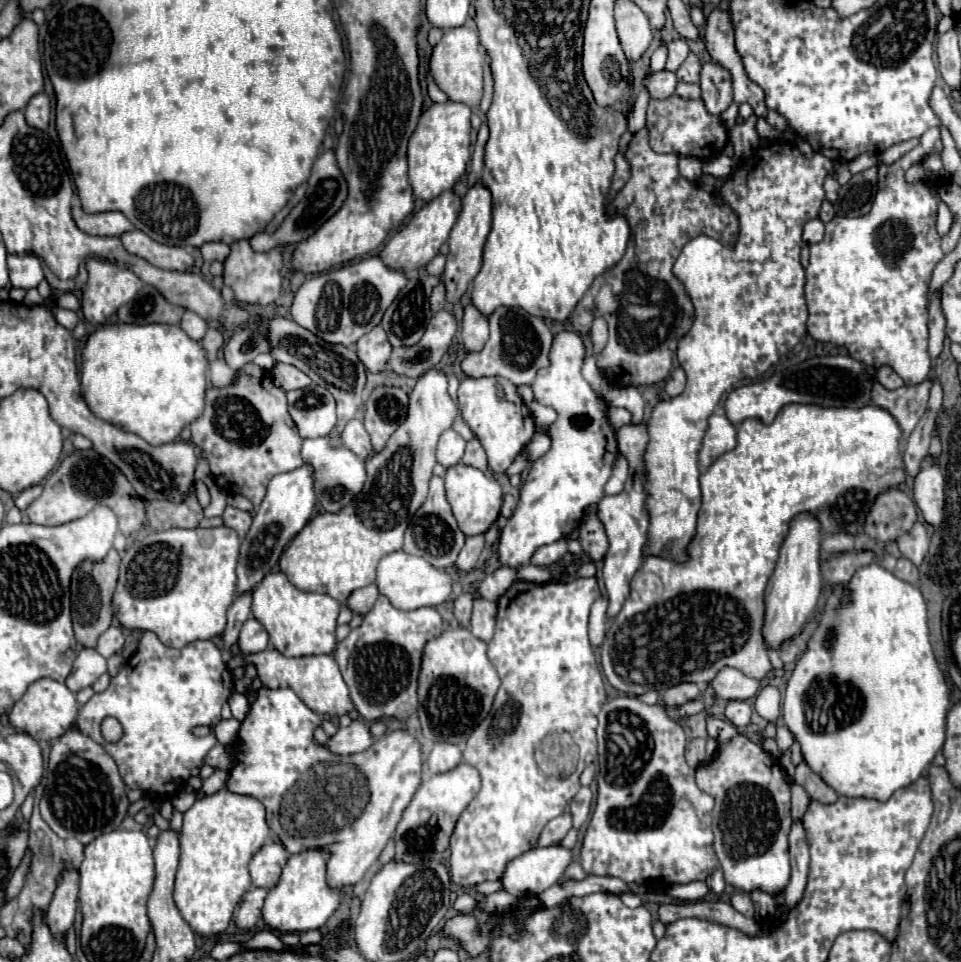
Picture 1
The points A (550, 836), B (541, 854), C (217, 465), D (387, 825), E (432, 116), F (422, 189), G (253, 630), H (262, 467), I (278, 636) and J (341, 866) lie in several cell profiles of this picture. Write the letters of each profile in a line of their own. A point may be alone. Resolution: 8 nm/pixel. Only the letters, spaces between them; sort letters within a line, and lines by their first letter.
A
B
C H
D J
E F
G
I

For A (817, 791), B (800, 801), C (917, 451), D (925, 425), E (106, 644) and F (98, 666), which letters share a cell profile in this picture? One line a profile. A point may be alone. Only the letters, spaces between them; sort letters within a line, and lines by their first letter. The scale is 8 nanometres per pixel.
A
B
C D
E
F

